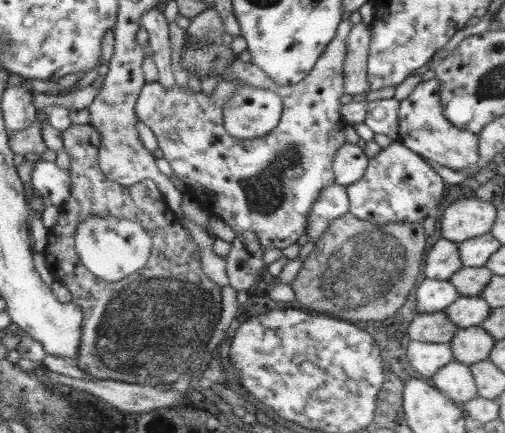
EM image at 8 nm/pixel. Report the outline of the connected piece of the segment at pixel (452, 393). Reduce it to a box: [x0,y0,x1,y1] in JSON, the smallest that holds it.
[429,359,478,403]

